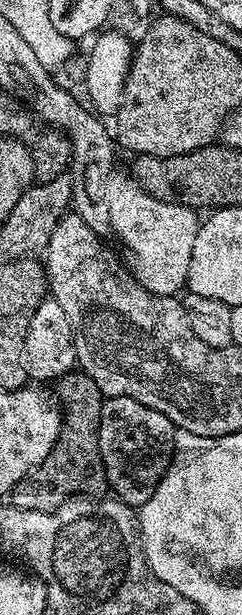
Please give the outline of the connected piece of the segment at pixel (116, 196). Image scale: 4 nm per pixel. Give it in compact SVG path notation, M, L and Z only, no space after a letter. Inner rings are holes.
M122 171L112 173L109 187L105 187L105 199L109 207L111 233L119 236L120 243L131 252L130 273L141 283L141 287L145 287L150 293L162 297L176 296L180 292L178 289L182 290L187 284L189 259L193 255L193 243L197 239L201 224L200 214L189 205L174 205L149 195L135 182L134 176L127 174L126 177Z

